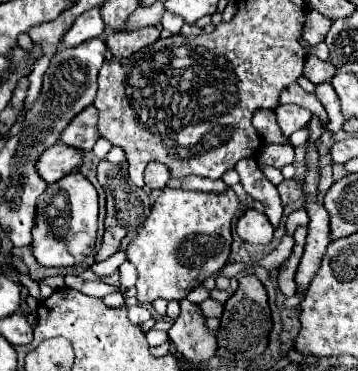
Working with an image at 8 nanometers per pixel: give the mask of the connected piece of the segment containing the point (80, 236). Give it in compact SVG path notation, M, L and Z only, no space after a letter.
M73 171L65 175L61 181L47 185L43 197L37 201L37 217L33 227L33 255L39 265L45 267L67 267L83 261L95 247L95 233L97 233L97 191L93 183Z

